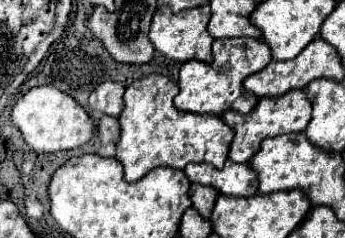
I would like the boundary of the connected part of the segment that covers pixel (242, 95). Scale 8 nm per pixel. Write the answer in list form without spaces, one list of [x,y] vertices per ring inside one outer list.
[[[217,38],[213,42],[213,62],[205,64],[199,60],[189,60],[179,70],[179,94],[175,96],[175,106],[185,112],[209,112],[221,116],[227,110],[249,114],[257,104],[257,96],[243,88],[243,80],[265,64],[271,62],[271,50],[263,40],[257,38]]]

